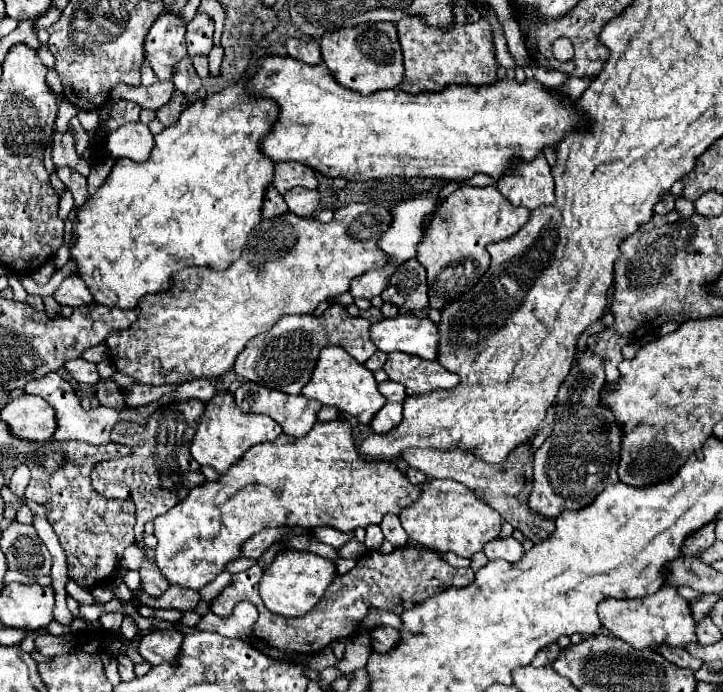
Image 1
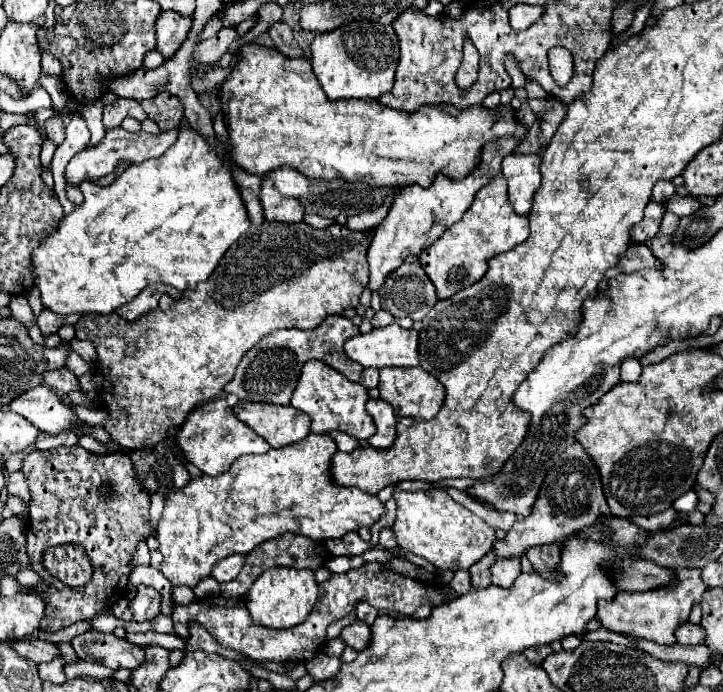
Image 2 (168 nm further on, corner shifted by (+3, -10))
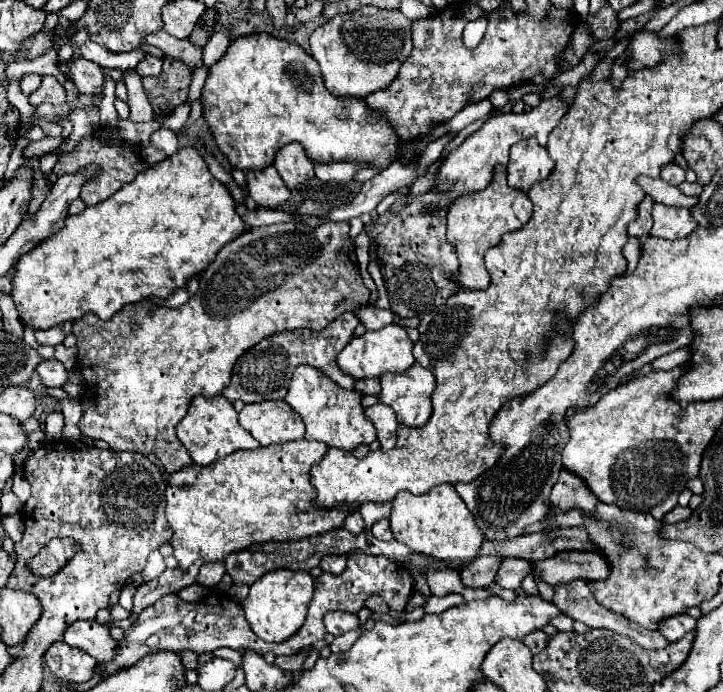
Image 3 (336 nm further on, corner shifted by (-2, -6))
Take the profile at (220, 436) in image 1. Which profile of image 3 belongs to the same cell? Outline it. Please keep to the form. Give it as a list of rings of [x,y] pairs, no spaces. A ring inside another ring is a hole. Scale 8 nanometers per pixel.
[[[221,394],[219,396],[213,396],[213,398],[205,398],[205,396],[197,396],[191,400],[189,404],[189,410],[187,414],[183,416],[183,420],[177,424],[175,428],[177,432],[177,438],[185,444],[185,448],[189,450],[191,458],[195,464],[199,466],[207,466],[207,464],[213,464],[215,460],[235,452],[235,450],[241,450],[241,448],[249,448],[249,450],[255,450],[259,448],[261,444],[247,432],[239,426],[237,422],[237,412],[233,408],[231,402],[227,402],[227,398],[223,398]]]

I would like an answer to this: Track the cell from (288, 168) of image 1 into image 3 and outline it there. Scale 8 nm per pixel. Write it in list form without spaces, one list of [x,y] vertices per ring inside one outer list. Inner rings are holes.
[[[295,142],[283,146],[277,152],[273,166],[277,168],[277,172],[283,178],[287,188],[295,188],[297,184],[301,184],[301,182],[315,176],[313,174],[313,166],[315,166],[313,160],[309,160],[303,146],[295,144]]]

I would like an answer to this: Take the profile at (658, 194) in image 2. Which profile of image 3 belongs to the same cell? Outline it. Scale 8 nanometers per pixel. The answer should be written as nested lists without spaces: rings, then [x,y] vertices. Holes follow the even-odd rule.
[[[669,162],[665,166],[661,166],[661,178],[673,186],[679,186],[681,182],[685,182],[685,168],[681,168],[675,162]]]

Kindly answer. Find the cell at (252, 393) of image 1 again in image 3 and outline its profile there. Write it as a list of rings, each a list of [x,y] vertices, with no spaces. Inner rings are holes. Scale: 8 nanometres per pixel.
[[[285,400],[245,404],[239,412],[239,424],[251,432],[261,446],[301,440],[305,434],[303,420]]]

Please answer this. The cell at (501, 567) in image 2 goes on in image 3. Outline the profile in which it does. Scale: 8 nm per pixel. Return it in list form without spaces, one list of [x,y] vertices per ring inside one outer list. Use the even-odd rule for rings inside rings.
[[[507,558],[501,562],[497,570],[497,586],[517,590],[523,582],[523,578],[531,572],[531,564],[523,558]]]

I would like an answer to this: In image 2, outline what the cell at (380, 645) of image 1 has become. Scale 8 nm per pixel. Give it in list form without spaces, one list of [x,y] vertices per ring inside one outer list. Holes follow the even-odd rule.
[[[356,620],[352,626],[346,626],[346,628],[342,630],[340,638],[342,638],[348,646],[356,648],[358,652],[362,652],[362,650],[370,644],[370,626]]]

